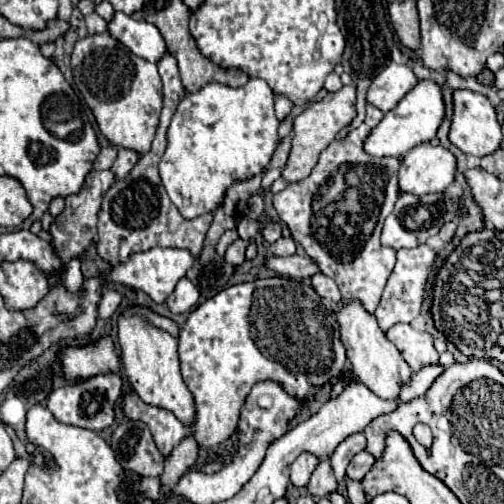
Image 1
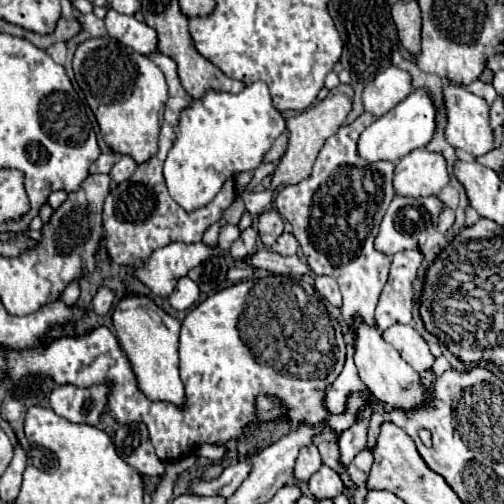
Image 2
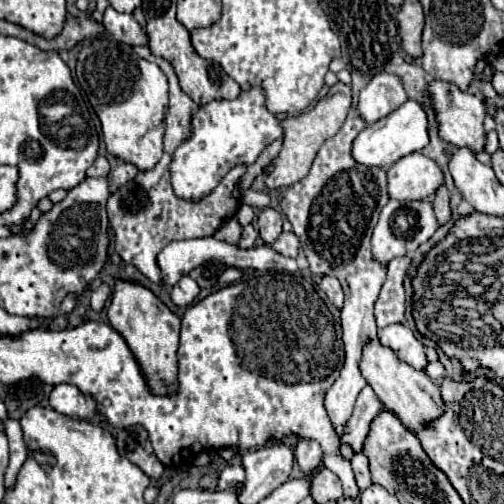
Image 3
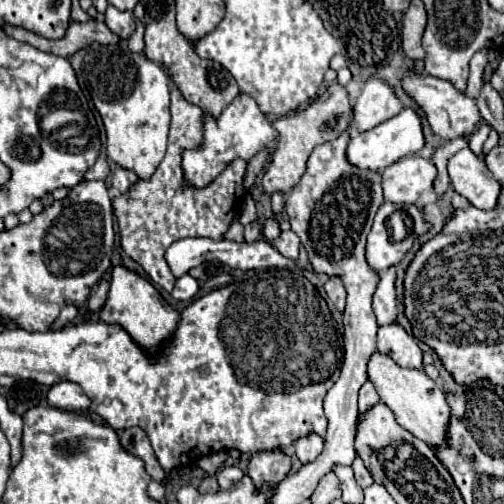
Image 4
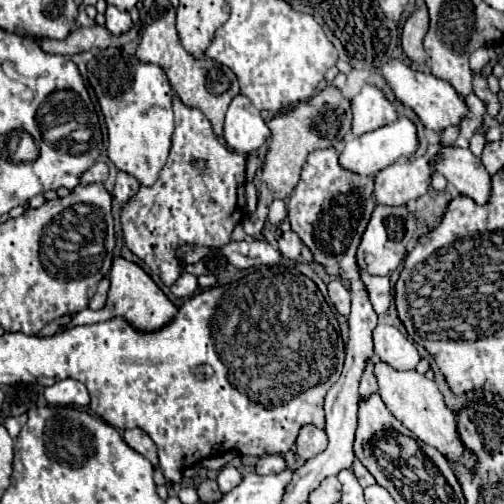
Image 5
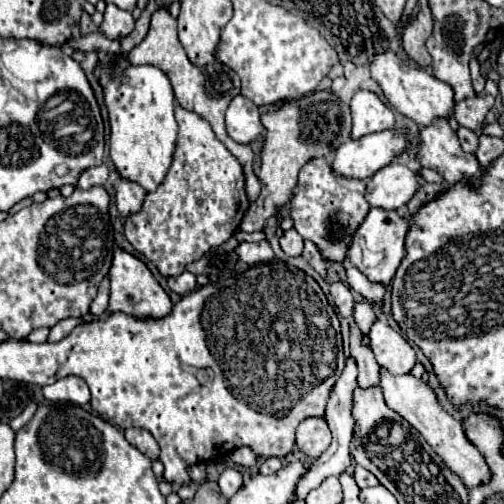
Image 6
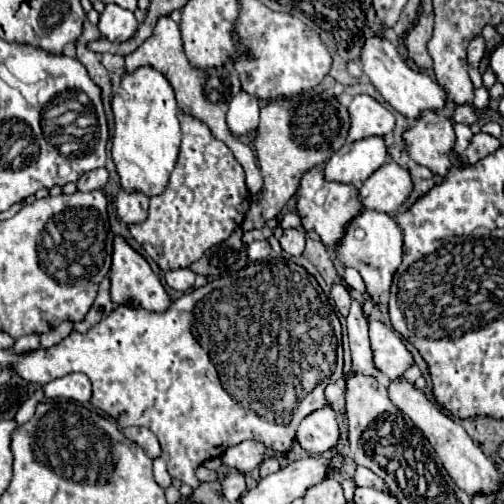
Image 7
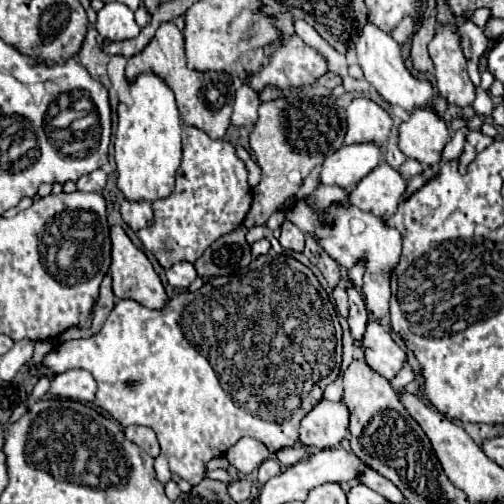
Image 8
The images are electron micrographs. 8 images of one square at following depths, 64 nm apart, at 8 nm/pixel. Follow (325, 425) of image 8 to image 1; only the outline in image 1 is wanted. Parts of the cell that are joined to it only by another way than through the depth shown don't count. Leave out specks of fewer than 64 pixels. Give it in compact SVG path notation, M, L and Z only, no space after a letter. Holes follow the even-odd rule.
M302 452L302 454L296 458L296 462L290 466L290 480L292 480L292 484L298 486L298 488L306 486L308 480L310 480L310 474L312 474L314 468L318 466L318 462L320 462L318 456L314 456L314 454L310 454L310 452Z

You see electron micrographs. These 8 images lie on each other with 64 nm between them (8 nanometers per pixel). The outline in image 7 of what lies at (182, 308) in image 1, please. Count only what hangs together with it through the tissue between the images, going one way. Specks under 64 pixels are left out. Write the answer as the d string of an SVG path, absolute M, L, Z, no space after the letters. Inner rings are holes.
M176 268L176 270L168 270L164 274L166 284L178 292L188 292L194 286L194 278L196 274L190 268Z

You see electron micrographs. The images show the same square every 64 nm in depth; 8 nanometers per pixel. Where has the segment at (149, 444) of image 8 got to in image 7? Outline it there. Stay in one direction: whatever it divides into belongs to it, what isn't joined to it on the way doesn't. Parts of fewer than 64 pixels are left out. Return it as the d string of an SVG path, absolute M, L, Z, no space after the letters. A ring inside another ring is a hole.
M130 426L124 428L124 436L132 442L136 442L150 458L158 458L160 456L160 444L158 438L154 436L154 432L150 432L148 428L138 428L138 426Z

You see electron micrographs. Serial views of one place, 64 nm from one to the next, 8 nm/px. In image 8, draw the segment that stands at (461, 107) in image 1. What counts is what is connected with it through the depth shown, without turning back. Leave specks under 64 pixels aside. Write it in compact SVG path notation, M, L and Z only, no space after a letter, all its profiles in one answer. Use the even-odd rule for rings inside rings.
M372 22L364 24L360 36L358 36L358 42L356 42L356 56L358 56L358 64L360 68L364 70L364 78L390 102L390 104L398 104L402 106L404 110L414 110L418 106L424 106L424 104L432 104L434 98L436 98L436 92L434 88L430 86L428 80L418 80L414 78L406 66L404 66L404 58L402 54L398 52L398 42L382 32L378 26L374 26Z

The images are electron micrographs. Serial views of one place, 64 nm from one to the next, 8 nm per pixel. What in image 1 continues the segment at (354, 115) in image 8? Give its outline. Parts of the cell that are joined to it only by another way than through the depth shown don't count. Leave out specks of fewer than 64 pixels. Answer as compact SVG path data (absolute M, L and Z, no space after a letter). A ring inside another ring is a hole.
M388 64L370 84L366 92L366 102L382 112L392 110L414 86L418 78L406 64Z

